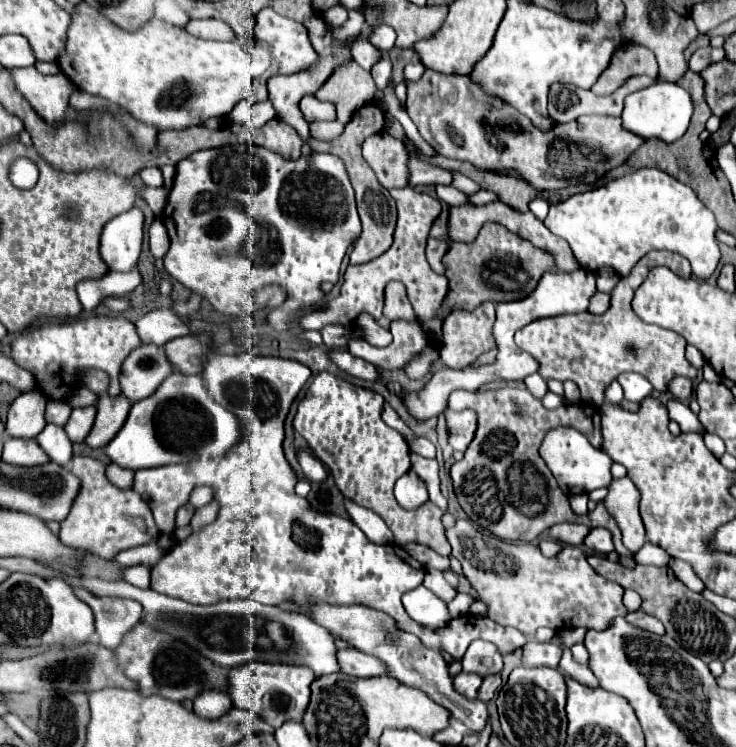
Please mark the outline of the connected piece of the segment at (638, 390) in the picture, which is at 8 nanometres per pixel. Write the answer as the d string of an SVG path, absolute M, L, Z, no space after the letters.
M622 373L618 375L618 383L624 389L624 399L636 401L636 403L654 391L652 385L638 373Z

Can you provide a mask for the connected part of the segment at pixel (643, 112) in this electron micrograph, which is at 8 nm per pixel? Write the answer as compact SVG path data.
M656 81L654 85L626 97L622 111L622 127L630 133L636 133L642 139L660 139L664 143L674 143L686 133L690 117L692 117L690 93L678 87L676 83Z

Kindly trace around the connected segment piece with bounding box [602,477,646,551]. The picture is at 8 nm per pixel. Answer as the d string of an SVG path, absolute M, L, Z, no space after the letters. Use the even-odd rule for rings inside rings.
M630 477L614 479L608 485L608 495L602 499L606 511L614 517L622 531L622 543L630 551L638 551L644 543L644 525L638 513L640 491Z

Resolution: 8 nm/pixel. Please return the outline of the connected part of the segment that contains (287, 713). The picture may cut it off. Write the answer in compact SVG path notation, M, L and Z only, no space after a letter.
M252 661L230 669L230 699L236 707L256 713L272 727L280 727L286 719L300 721L310 697L310 683L314 673L308 667L284 665L284 663L260 663Z

